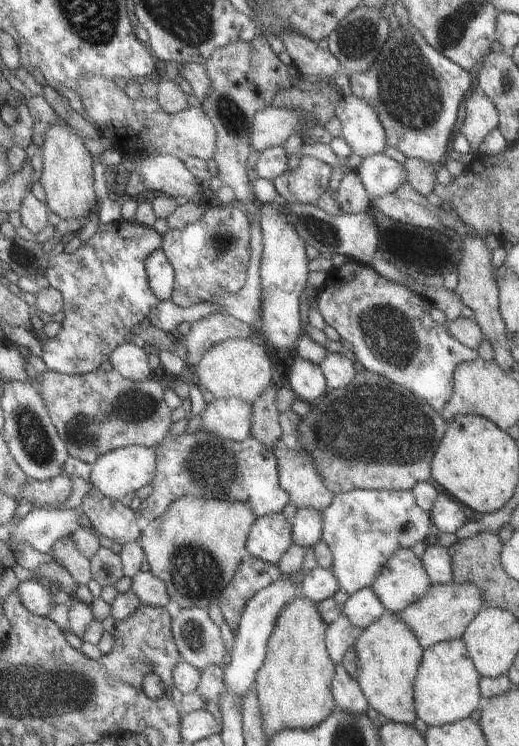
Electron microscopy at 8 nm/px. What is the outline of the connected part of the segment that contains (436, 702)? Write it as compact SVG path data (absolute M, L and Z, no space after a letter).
M451 639L436 642L423 652L413 683L414 713L419 720L430 726L447 725L469 717L479 702L479 674L466 652L464 642Z

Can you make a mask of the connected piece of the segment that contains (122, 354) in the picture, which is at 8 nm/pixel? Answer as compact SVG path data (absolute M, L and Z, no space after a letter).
M123 342L113 349L107 359L111 363L111 368L123 378L140 381L153 375L145 357L146 354L141 347Z

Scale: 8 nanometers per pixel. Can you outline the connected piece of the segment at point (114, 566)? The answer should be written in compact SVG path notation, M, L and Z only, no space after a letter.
M99 547L97 552L88 559L90 564L89 578L101 587L111 586L124 576L119 555L110 549Z

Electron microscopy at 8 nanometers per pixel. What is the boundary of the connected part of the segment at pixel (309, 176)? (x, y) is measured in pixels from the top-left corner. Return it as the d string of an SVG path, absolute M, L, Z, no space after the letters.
M299 155L299 166L295 170L285 169L271 183L282 201L313 205L313 201L326 190L329 175L328 164L315 157Z

